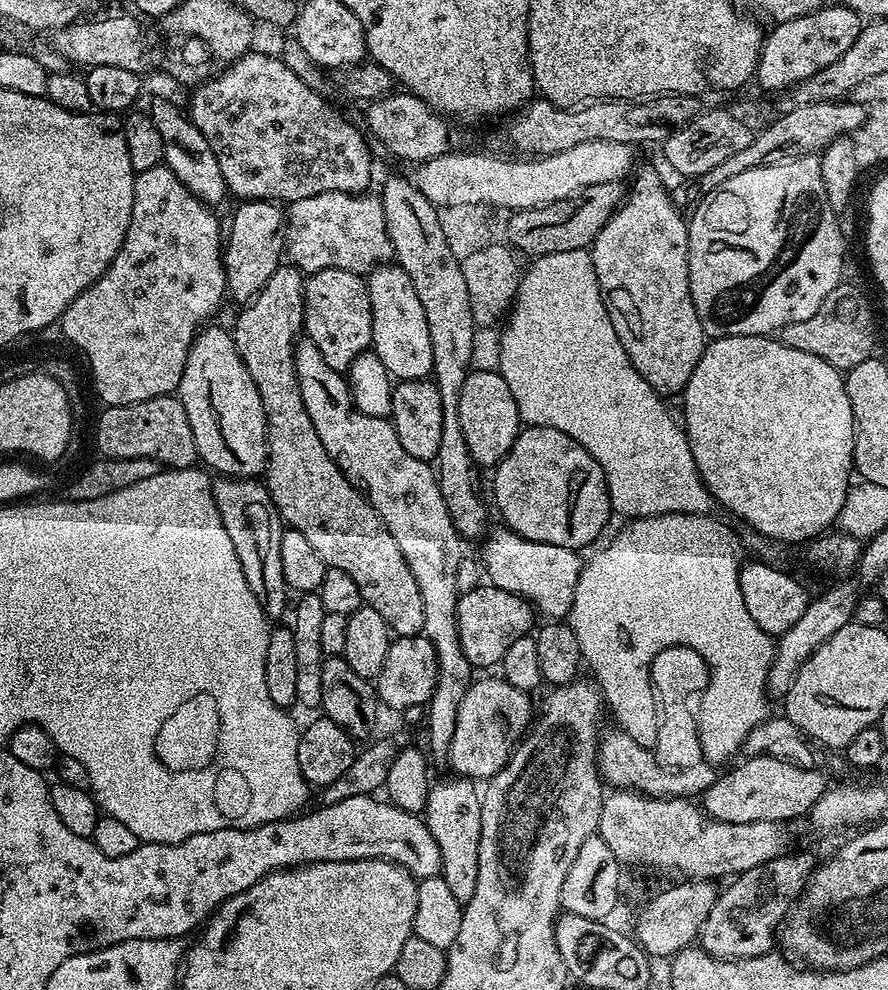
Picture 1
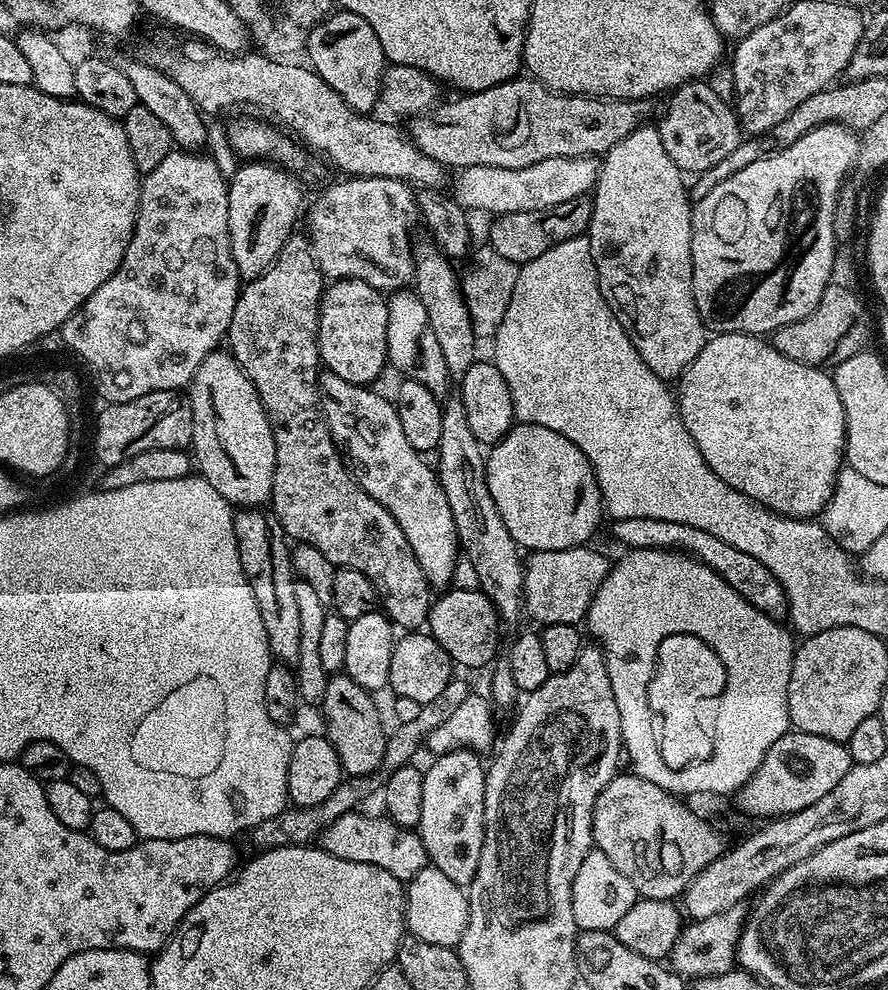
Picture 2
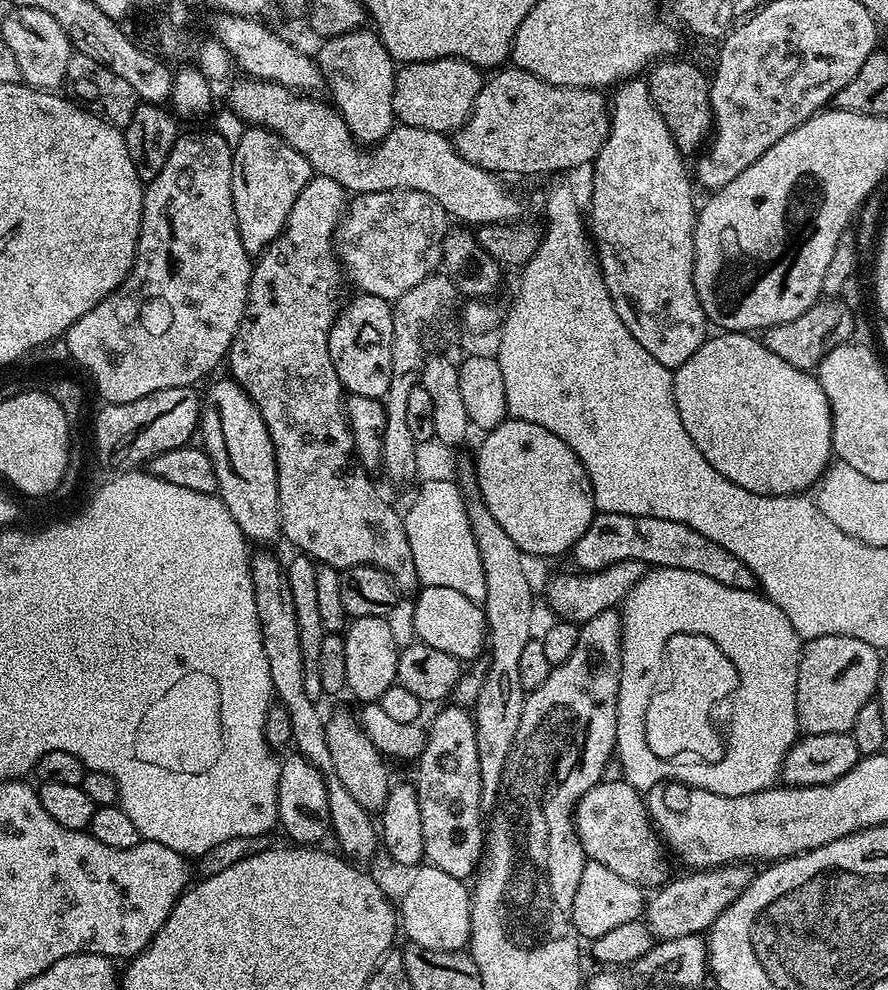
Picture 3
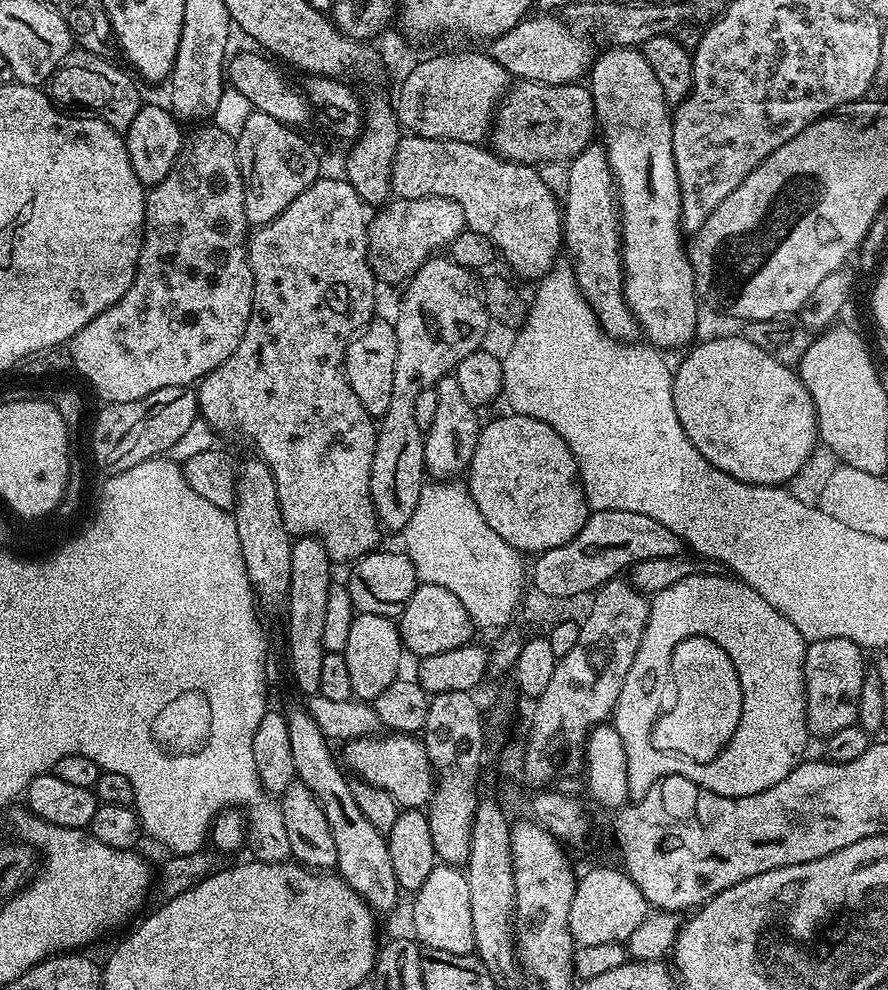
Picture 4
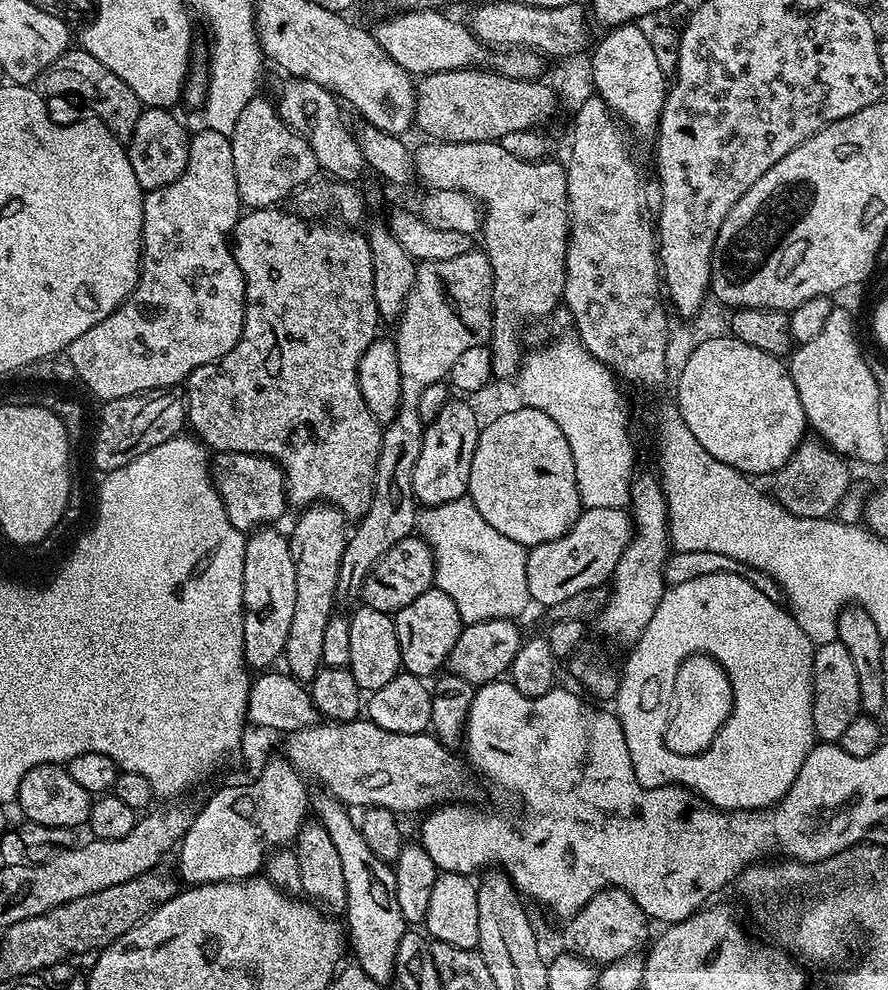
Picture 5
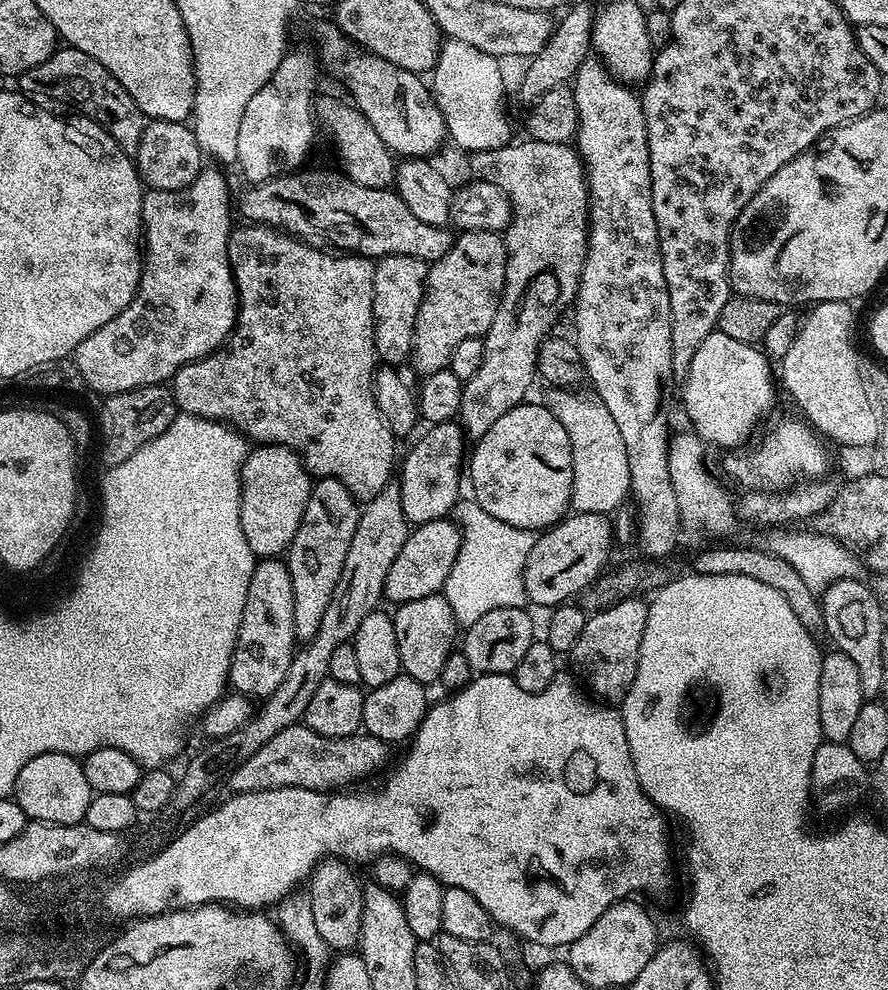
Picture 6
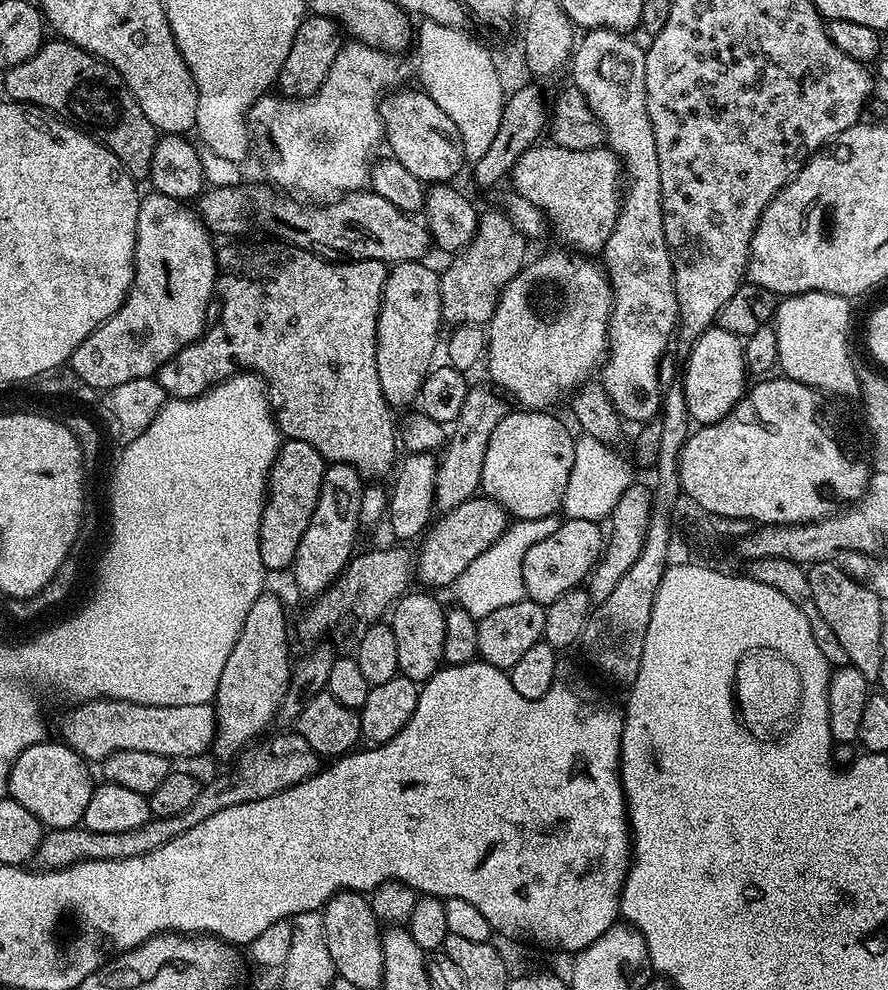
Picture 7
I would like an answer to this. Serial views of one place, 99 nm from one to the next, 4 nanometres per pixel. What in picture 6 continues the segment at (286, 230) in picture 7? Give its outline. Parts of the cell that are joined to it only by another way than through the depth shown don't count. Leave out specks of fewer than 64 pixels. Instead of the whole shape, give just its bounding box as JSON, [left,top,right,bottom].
[238,170,453,262]

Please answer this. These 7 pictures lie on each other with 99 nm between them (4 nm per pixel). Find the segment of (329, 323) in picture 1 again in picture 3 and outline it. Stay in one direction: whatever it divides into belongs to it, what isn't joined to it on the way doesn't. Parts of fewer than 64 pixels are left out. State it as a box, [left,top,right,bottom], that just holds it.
[330,292,392,400]

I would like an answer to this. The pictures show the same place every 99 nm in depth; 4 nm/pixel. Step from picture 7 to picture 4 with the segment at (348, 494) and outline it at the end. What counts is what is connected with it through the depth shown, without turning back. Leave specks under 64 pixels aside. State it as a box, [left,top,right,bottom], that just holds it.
[288,536,334,697]

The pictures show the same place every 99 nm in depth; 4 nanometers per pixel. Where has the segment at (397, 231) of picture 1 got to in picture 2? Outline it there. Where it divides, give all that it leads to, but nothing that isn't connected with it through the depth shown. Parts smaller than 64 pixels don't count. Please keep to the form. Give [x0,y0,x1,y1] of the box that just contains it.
[412,242,525,622]

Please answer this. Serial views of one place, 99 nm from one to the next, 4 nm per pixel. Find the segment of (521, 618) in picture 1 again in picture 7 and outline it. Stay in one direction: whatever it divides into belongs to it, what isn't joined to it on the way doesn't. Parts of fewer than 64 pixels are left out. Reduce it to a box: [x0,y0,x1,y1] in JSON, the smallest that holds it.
[390,591,446,682]

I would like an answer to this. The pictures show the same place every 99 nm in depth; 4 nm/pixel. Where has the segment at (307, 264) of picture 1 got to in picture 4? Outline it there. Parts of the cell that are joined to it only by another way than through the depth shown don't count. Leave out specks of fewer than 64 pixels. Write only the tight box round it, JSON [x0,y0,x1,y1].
[368,196,466,285]

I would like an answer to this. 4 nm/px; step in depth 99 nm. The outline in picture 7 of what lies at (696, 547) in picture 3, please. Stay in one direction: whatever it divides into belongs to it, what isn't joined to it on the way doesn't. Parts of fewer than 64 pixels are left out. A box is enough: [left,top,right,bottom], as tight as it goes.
[522,519,606,606]

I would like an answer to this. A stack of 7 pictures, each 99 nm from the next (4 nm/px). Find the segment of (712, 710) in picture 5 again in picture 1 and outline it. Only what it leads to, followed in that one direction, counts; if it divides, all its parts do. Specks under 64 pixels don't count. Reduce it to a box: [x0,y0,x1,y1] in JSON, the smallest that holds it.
[651,647,711,770]

